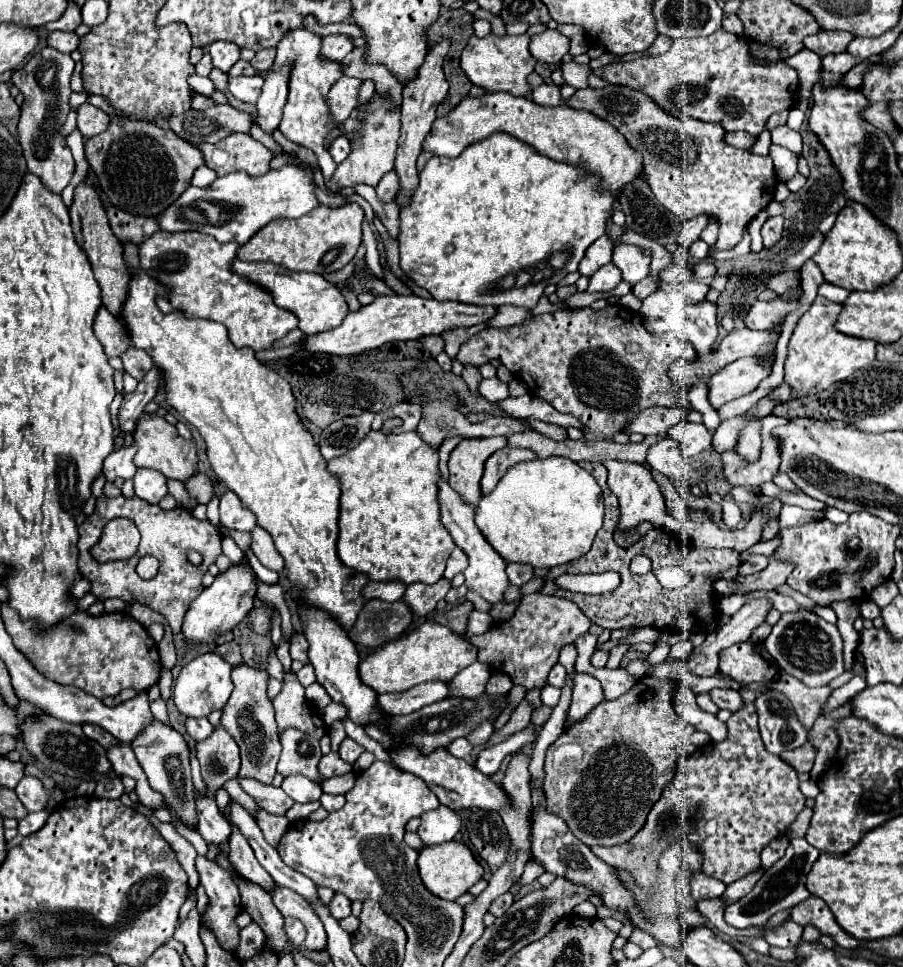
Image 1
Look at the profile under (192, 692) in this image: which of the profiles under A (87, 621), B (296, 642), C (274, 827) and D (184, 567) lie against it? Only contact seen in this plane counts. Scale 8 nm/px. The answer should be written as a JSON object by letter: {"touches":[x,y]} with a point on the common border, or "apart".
{"A":"apart","B":"apart","C":"apart","D":"apart"}

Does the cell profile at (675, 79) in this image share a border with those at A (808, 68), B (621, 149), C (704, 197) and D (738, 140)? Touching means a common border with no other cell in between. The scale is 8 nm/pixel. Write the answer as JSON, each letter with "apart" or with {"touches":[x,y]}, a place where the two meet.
{"A":{"touches":[796,74]},"B":"apart","C":{"touches":[667,110]},"D":{"touches":[743,131]}}

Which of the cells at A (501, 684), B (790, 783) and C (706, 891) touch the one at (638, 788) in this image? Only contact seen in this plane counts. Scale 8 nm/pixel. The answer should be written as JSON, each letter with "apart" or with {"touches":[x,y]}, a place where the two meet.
{"A":"apart","B":{"touches":[649,810]},"C":"apart"}

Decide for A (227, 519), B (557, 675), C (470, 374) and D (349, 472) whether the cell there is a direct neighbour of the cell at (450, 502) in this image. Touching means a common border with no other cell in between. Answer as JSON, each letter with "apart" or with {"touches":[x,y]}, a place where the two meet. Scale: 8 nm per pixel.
{"A":"apart","B":"apart","C":"apart","D":{"touches":[440,515]}}

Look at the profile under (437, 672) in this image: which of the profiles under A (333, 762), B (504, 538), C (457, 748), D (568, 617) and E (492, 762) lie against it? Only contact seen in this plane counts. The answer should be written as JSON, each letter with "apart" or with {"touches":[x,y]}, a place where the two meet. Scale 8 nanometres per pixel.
{"A":"apart","B":"apart","C":"apart","D":{"touches":[475,645]},"E":"apart"}

